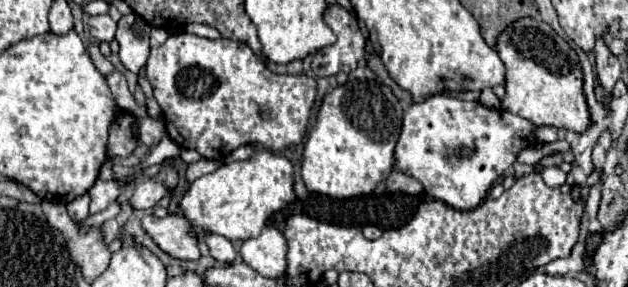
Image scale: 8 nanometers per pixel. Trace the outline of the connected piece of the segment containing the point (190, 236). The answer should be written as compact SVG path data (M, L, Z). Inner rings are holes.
M147 214L143 218L143 228L147 228L147 234L155 240L155 244L173 258L197 260L201 256L195 230L185 216L167 214L165 218L157 218Z

